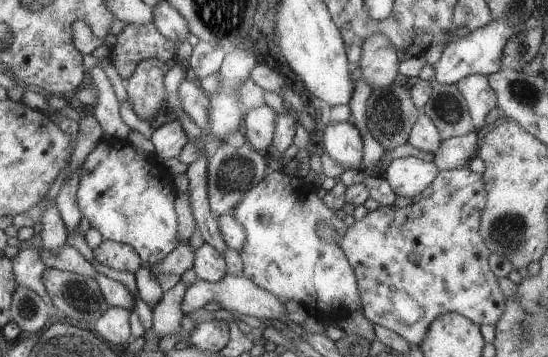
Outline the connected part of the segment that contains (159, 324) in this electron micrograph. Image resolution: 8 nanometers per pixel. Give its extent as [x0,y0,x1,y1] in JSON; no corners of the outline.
[151,280,190,341]

